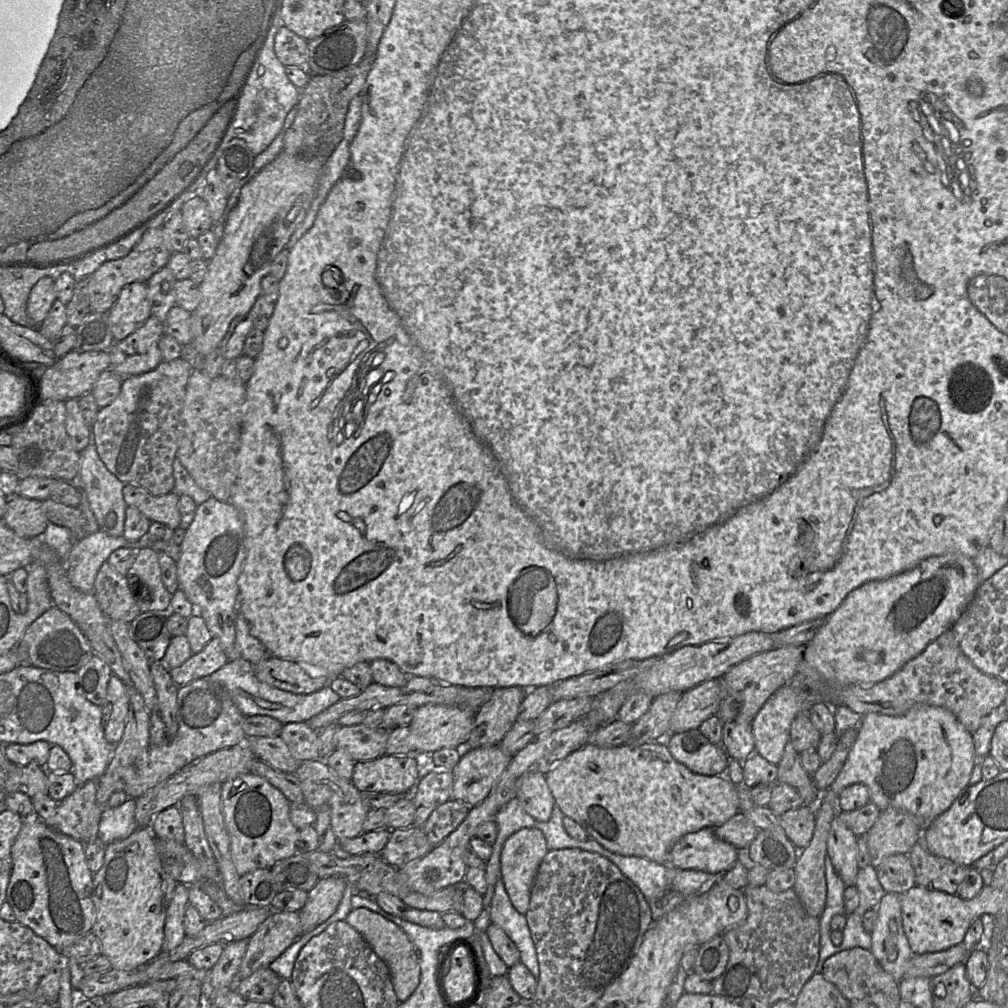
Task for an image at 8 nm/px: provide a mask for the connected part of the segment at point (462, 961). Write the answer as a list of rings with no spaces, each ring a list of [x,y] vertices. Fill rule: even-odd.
[[[458,947],[452,957],[449,972],[445,978],[445,989],[449,998],[456,1002],[475,992],[476,976],[472,958],[465,947]]]

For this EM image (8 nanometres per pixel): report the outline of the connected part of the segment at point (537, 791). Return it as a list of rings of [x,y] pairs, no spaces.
[[[529,772],[520,778],[516,798],[529,815],[541,822],[550,819],[556,804],[545,775],[540,772]]]

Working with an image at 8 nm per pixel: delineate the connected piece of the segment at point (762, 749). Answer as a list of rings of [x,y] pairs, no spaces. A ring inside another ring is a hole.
[[[949,553],[941,556],[933,556],[923,560],[915,568],[895,575],[884,580],[874,580],[863,584],[854,589],[848,594],[841,605],[830,614],[822,626],[818,629],[815,636],[805,644],[804,654],[801,664],[796,674],[783,686],[778,688],[764,703],[752,720],[751,727],[755,743],[755,751],[767,761],[778,765],[781,761],[787,741],[790,739],[790,729],[793,719],[800,713],[807,712],[810,707],[818,702],[831,703],[834,700],[833,689],[839,689],[851,684],[871,685],[887,679],[896,673],[908,661],[918,656],[925,648],[938,637],[940,637],[946,630],[950,629],[953,624],[960,618],[966,607],[974,598],[978,588],[980,587],[980,580],[977,568],[973,560],[958,553]]]

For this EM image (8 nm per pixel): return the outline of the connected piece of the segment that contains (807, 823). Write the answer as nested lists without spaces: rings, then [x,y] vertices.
[[[802,805],[779,816],[780,825],[797,849],[803,849],[812,839],[816,814],[815,807]]]

